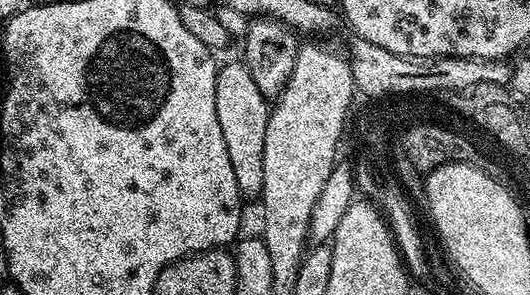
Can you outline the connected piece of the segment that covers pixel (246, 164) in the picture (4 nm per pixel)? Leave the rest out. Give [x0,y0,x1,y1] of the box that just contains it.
[215,62,269,200]

